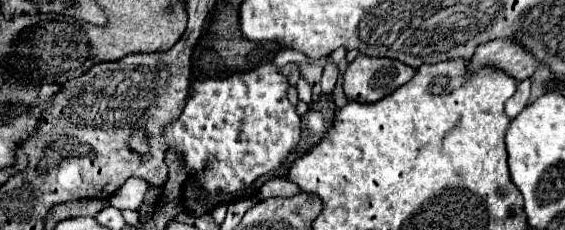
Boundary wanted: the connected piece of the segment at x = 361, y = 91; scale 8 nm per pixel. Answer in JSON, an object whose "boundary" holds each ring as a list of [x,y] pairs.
{"boundary":[[[357,55],[343,75],[343,91],[353,101],[375,103],[411,81],[413,75],[415,69],[397,59]]]}

